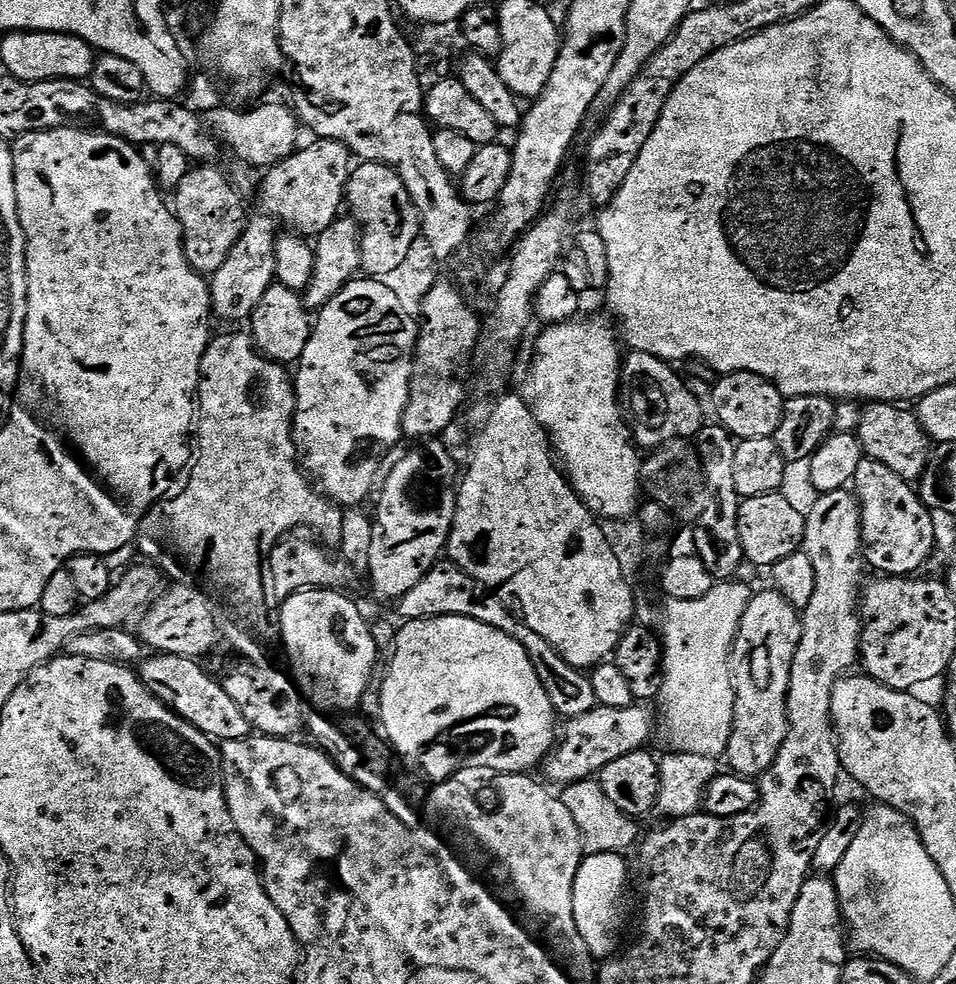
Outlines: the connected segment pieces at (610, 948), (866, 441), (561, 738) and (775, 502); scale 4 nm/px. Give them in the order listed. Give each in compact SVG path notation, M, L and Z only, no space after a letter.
M621 853L585 855L574 878L574 922L578 922L578 934L582 934L582 942L586 942L586 950L596 962L617 955L621 947L620 903L628 888L628 876L630 880L630 864L624 859Z
M872 402L863 409L858 435L869 460L890 466L898 478L909 482L919 481L930 459L930 441L926 430L918 422L915 411L906 409L896 402Z
M597 706L581 716L571 717L568 724L563 725L558 736L558 743L548 753L548 759L542 765L542 772L553 785L567 786L595 777L614 758L622 758L622 754L641 751L644 744L654 736L654 716L647 712L647 707L633 706L614 710Z
M780 492L761 496L745 496L738 510L738 538L742 542L745 561L756 568L771 570L778 562L801 551L804 543L804 517Z

